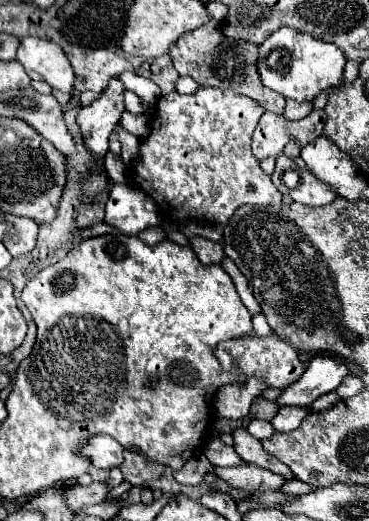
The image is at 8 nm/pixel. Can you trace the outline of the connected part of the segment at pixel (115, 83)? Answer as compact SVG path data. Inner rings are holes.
M110 79L104 93L90 105L82 107L78 113L78 125L86 145L96 157L106 155L106 141L110 133L118 127L120 115L124 113L124 83L120 79Z

